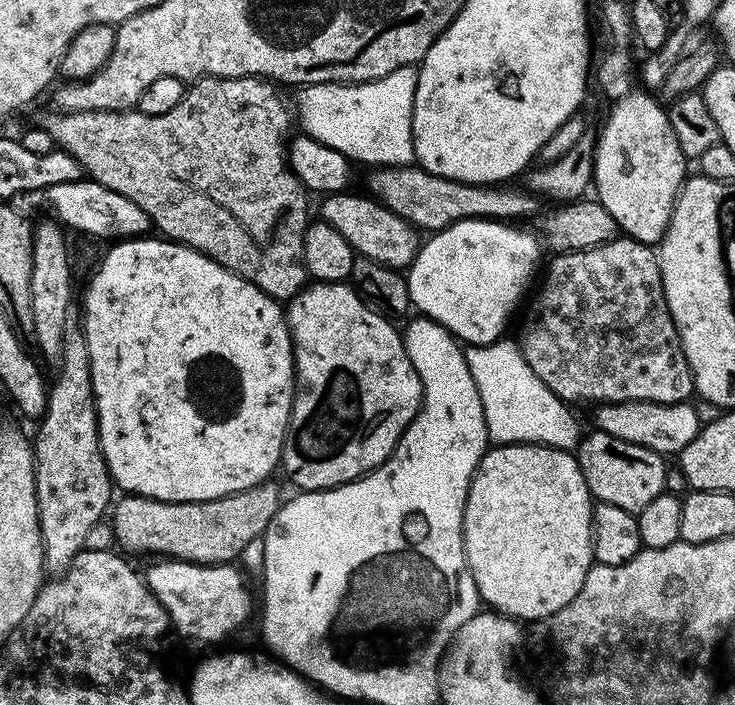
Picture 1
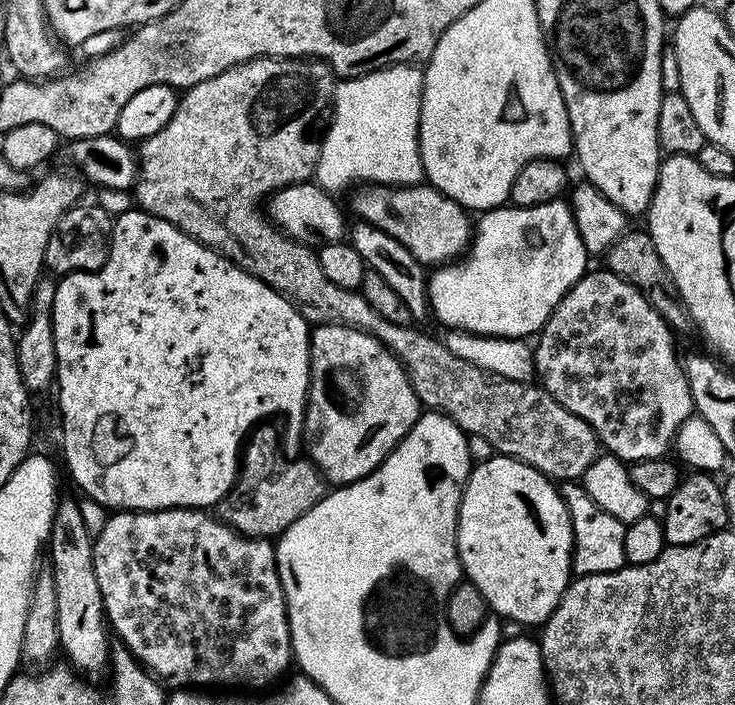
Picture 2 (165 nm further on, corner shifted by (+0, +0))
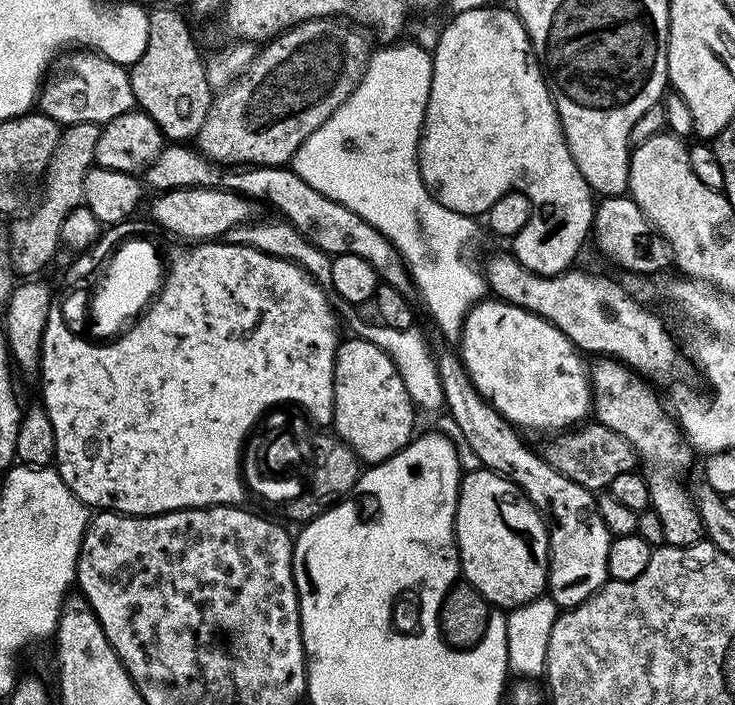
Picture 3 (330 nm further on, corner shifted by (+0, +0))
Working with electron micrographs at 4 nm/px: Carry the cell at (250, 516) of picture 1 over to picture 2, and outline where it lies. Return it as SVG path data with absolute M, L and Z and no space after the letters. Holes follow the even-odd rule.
M256 430L247 437L242 467L237 471L231 492L218 505L218 516L243 536L271 541L294 526L294 522L298 522L298 518L302 518L302 514L306 514L306 510L315 506L324 495L324 476L307 458L282 465L272 476L272 448L260 430Z

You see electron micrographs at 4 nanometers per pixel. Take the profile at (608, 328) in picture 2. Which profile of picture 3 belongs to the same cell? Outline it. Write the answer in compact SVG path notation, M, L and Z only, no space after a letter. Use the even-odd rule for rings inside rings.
M600 358L595 362L597 364L590 368L591 415L595 423L614 430L614 434L622 434L622 438L626 438L626 442L630 442L636 451L636 459L642 465L643 475L648 482L652 499L651 511L656 512L662 522L664 544L673 548L685 548L701 543L705 539L704 527L689 485L683 484L684 471L691 466L694 453L673 413L669 409L667 412L663 402L639 384L641 381L627 364L621 364L615 358Z

